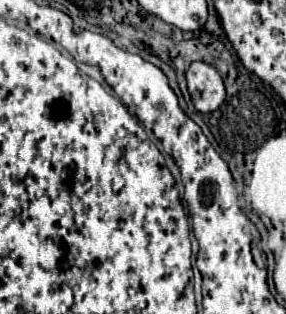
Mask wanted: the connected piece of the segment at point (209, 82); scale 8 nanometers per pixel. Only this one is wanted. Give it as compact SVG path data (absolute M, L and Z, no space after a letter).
M200 61L192 63L190 69L186 71L186 83L194 107L202 113L216 111L226 99L222 77L208 63L200 63Z

